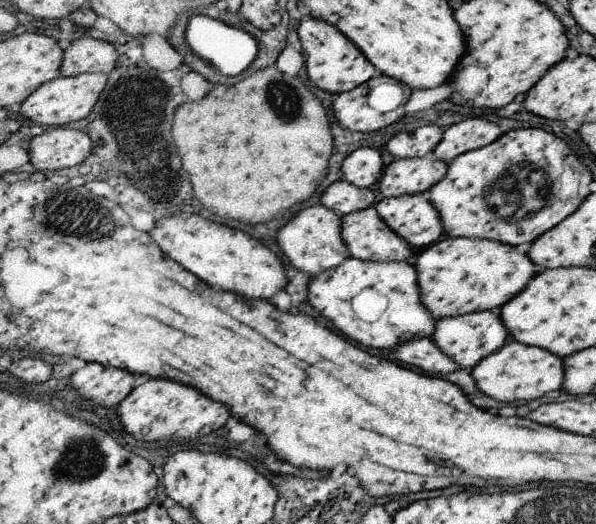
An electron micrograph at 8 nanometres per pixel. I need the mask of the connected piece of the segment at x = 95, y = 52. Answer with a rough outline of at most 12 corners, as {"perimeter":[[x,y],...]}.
{"perimeter":[[85,36],[66,49],[64,77],[118,68],[112,42]]}

